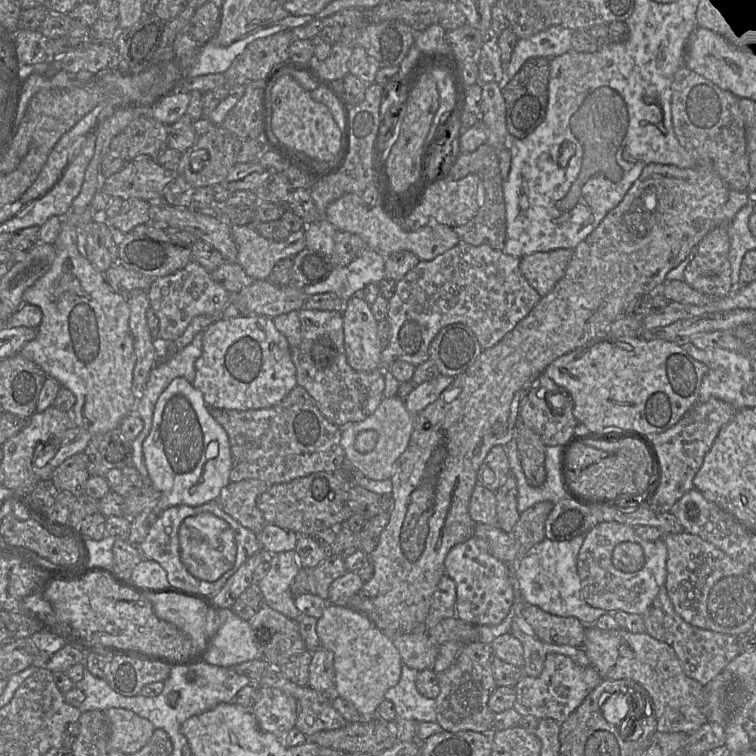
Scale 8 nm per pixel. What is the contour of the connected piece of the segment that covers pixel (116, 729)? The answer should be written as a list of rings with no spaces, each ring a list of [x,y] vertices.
[[[109,708],[105,714],[110,722],[111,747],[126,754],[133,754],[144,747],[155,730],[148,719],[128,709]]]

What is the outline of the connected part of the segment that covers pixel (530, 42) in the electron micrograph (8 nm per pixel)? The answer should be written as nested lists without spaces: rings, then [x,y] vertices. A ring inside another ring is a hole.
[[[557,25],[529,38],[518,39],[511,59],[506,66],[506,74],[509,80],[528,58],[538,56],[554,58],[570,51],[573,32],[569,28]]]

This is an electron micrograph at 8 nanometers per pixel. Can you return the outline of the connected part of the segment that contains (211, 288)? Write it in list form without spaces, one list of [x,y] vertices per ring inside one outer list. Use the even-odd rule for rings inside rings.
[[[191,261],[173,274],[153,279],[147,296],[150,309],[154,311],[159,320],[157,340],[159,344],[172,342],[179,338],[197,316],[220,317],[223,309],[230,302],[231,294],[213,281],[210,272],[195,261]]]

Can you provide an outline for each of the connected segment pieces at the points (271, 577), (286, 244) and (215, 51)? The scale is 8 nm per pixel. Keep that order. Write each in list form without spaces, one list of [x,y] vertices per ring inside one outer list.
[[[296,550],[272,554],[267,574],[257,583],[264,604],[296,621],[301,613],[295,605],[290,588],[301,569]]]
[[[231,225],[231,234],[238,251],[235,263],[239,264],[254,281],[267,280],[278,261],[293,258],[306,247],[304,229],[291,232],[283,241],[266,239],[249,226]]]
[[[281,25],[260,30],[248,37],[237,40],[227,47],[219,46],[215,37],[200,47],[198,58],[189,71],[190,78],[206,74],[224,73],[230,67],[233,60],[240,55],[248,44],[258,38],[267,37],[280,31],[288,30]]]

